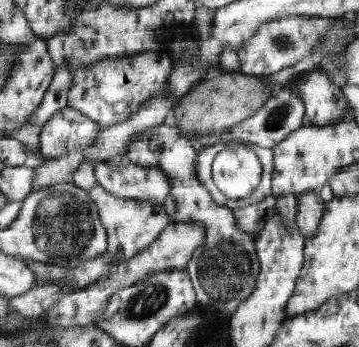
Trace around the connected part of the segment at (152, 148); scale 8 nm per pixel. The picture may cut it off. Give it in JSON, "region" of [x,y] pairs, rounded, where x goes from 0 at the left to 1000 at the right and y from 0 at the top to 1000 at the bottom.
{"region":[[[460,352],[446,363],[418,369],[396,392],[396,398],[376,401],[359,421],[359,438],[351,450],[362,452],[379,473],[390,478],[421,478],[454,484],[468,501],[485,548],[468,559],[457,582],[457,599],[474,622],[476,640],[507,646],[507,640],[529,643],[546,640],[557,651],[574,651],[574,686],[565,712],[557,712],[540,729],[540,741],[529,749],[521,778],[538,804],[540,824],[549,839],[549,862],[563,885],[579,882],[613,899],[632,922],[643,919],[660,899],[660,888],[674,870],[694,862],[716,830],[716,801],[727,790],[727,767],[719,741],[719,692],[724,674],[694,674],[674,666],[663,654],[663,628],[652,620],[649,605],[618,594],[618,588],[596,579],[596,565],[574,539],[557,527],[549,507],[546,455],[549,421],[538,403],[518,395],[496,360],[479,352]]]}

